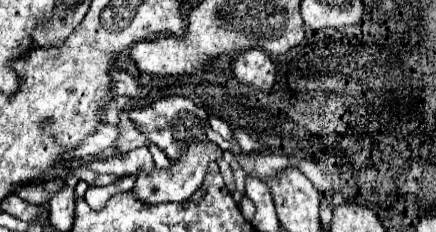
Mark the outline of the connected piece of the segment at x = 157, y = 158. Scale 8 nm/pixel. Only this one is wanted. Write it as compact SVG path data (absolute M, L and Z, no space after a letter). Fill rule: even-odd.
M151 144L148 149L152 154L155 165L159 169L168 169L170 167L170 162L168 161L168 158L166 157L164 152L160 151L160 149L155 144Z

